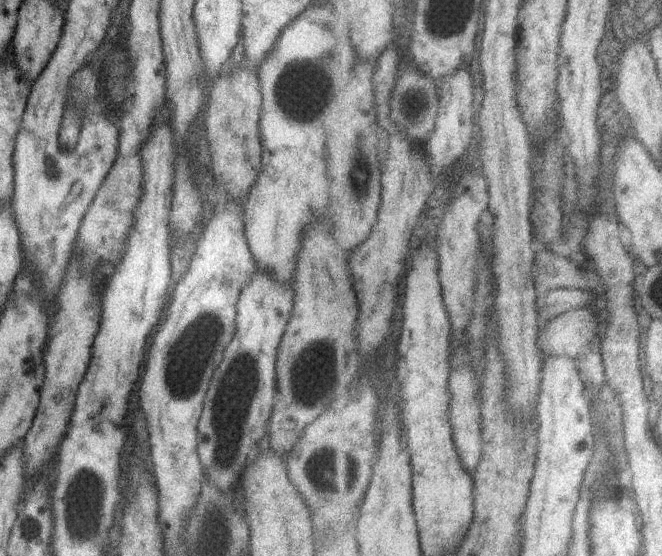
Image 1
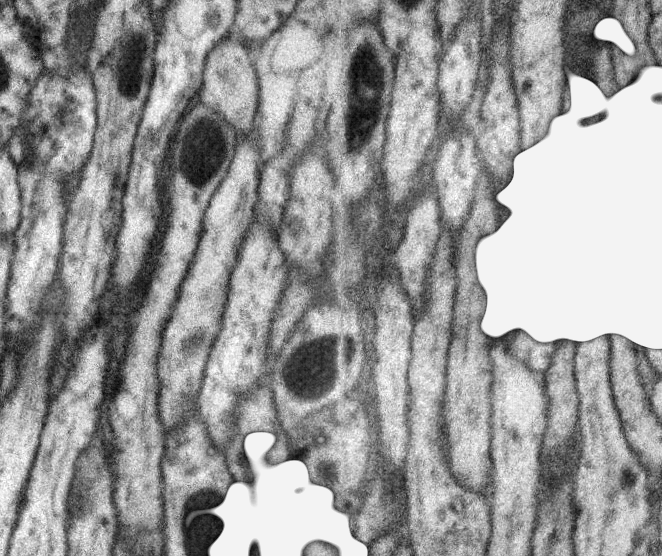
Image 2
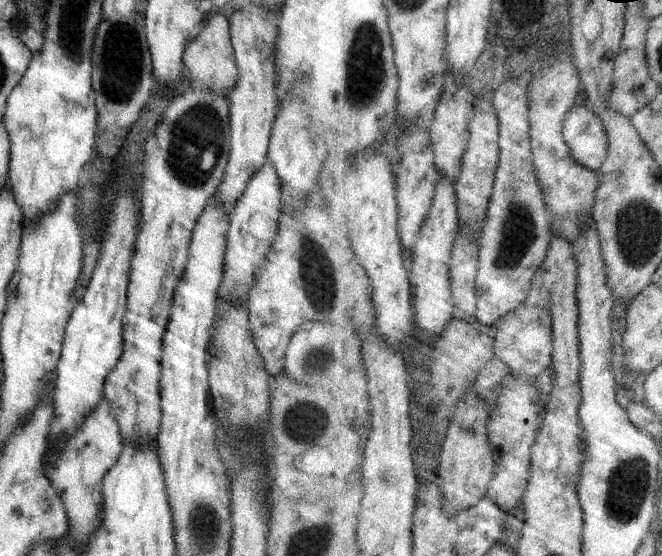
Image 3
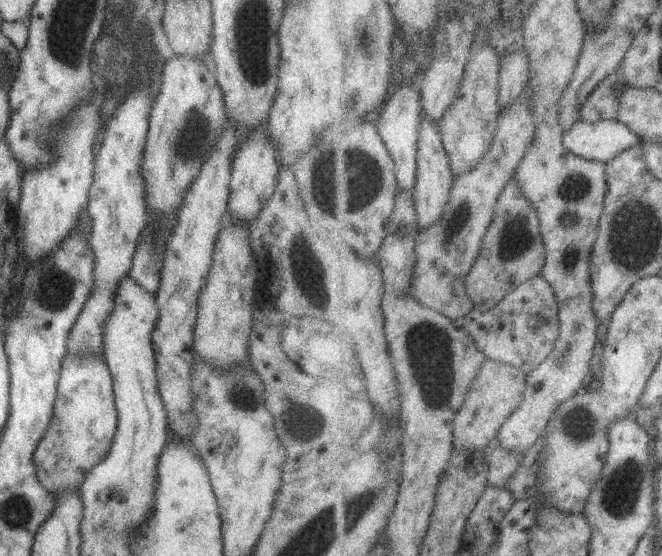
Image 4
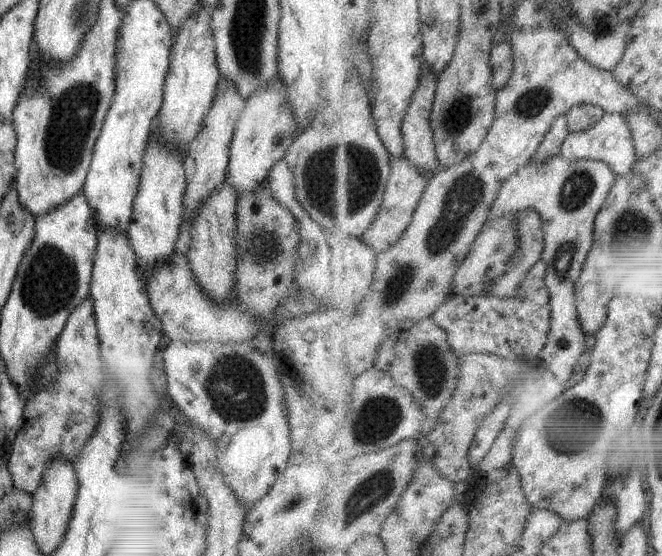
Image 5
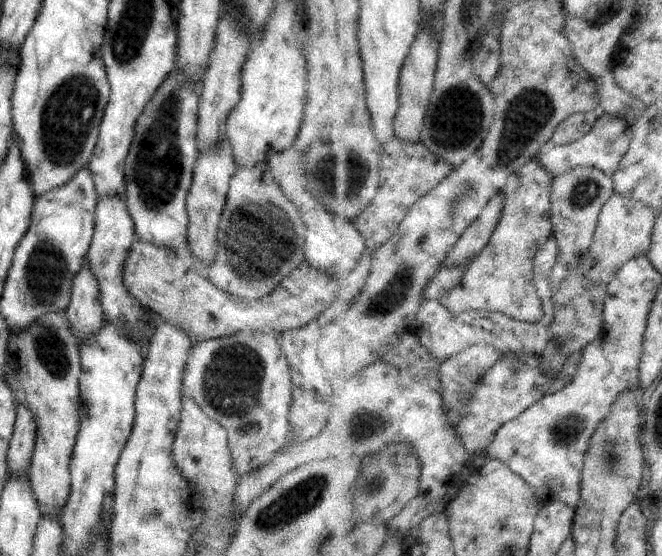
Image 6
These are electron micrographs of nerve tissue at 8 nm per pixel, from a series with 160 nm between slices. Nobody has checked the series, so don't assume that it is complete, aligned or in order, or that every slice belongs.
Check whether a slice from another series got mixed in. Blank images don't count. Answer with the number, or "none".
none

